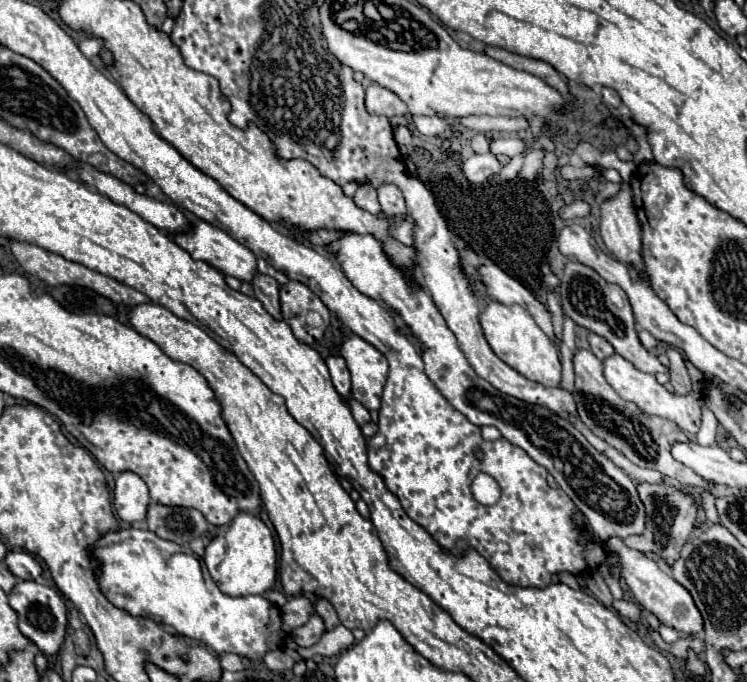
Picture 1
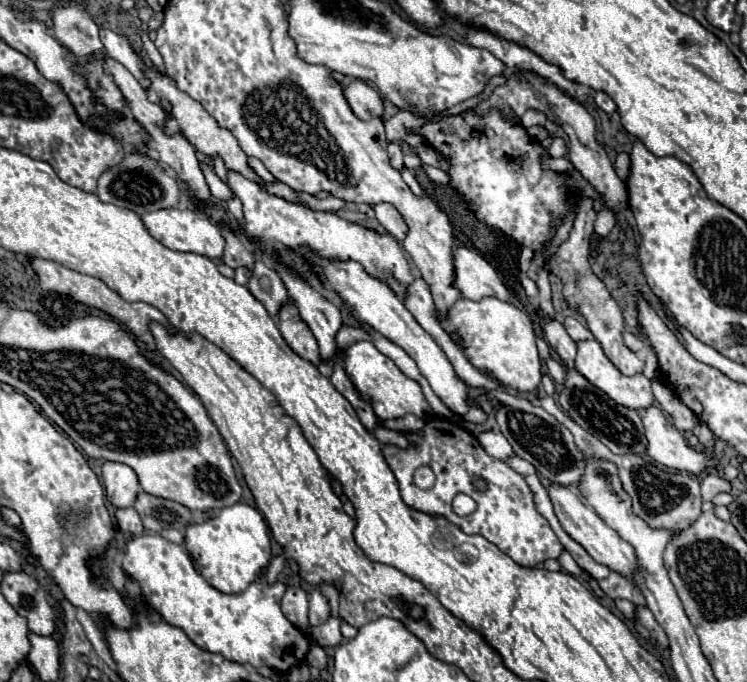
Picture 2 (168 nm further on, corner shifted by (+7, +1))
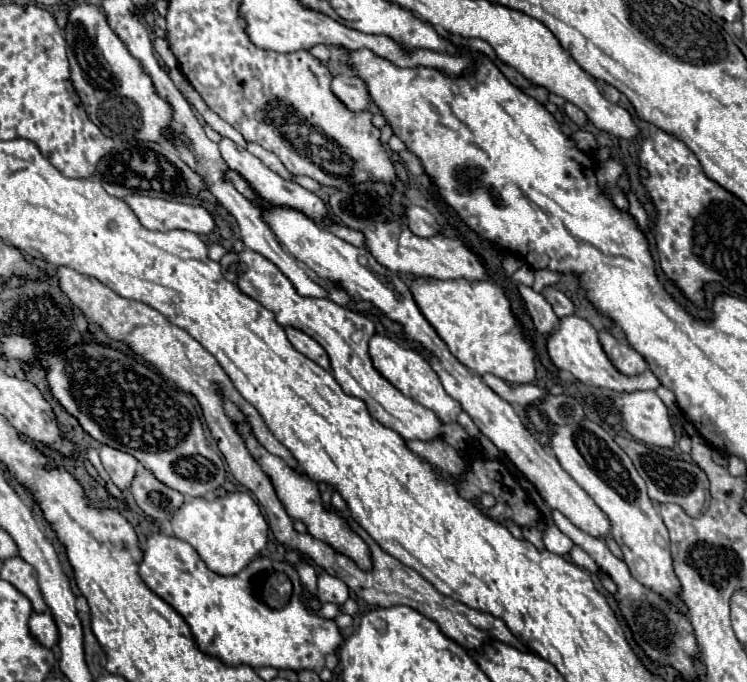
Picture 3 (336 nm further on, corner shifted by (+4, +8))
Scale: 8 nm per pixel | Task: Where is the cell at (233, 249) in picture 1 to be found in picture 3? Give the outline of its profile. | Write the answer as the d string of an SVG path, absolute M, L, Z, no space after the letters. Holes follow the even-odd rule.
M126 196L124 202L134 210L142 226L148 230L188 230L194 234L214 232L214 220L202 206L178 204L148 196Z

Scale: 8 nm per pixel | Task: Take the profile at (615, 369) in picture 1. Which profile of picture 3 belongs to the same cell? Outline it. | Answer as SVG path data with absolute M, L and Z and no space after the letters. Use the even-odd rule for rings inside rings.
M566 316L560 320L560 328L548 338L548 354L558 370L568 370L574 378L588 386L598 386L614 392L638 392L638 390L656 390L660 386L658 378L646 370L638 376L626 376L614 368L606 352L602 350L602 344L598 340L598 332L592 328L590 322L578 318L578 316Z

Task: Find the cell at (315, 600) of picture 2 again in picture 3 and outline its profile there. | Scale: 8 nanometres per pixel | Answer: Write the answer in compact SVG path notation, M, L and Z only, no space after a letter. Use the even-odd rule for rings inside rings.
M320 572L316 598L320 600L320 604L332 602L332 604L342 606L348 600L348 586L340 578L334 578L334 576L326 574L326 572Z

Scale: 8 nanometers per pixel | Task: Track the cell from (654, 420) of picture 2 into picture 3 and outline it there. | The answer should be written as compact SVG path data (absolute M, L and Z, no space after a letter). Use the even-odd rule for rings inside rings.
M632 392L622 396L612 396L614 406L622 412L626 430L644 442L646 446L674 448L674 428L668 416L666 404L658 398L656 392Z

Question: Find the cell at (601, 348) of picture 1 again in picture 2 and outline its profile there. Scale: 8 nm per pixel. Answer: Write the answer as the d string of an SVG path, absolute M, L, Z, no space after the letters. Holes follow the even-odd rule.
M565 317L563 327L565 327L565 331L571 335L573 341L579 341L579 339L593 339L591 331L589 331L585 325L581 325L575 317Z

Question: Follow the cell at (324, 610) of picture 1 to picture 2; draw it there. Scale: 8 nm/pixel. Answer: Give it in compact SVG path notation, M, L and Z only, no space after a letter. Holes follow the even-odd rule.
M321 583L319 589L323 591L323 595L327 595L327 599L331 599L331 615L339 617L337 615L337 609L339 609L339 587L335 583Z

